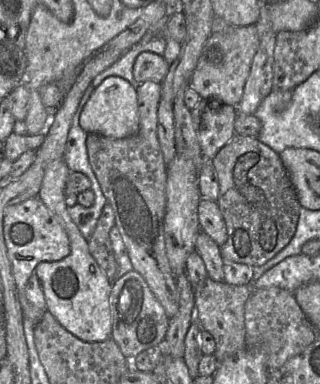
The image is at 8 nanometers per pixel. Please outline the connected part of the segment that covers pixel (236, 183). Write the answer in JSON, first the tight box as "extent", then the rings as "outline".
{"extent":[210,135,303,267],"outline":[[[235,135],[210,162],[219,180],[220,190],[216,202],[223,214],[228,235],[226,242],[219,246],[224,262],[253,267],[264,265],[290,243],[296,232],[300,209],[303,208],[280,154],[257,137]]]}

